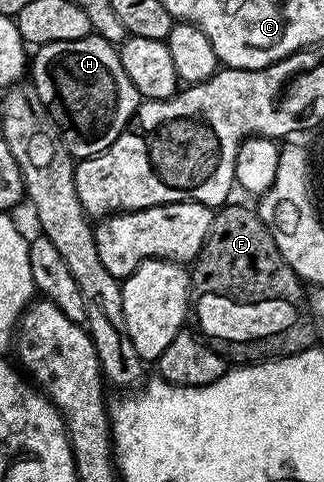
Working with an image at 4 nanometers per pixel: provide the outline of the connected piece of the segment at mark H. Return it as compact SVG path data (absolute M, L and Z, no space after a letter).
M94 32L81 40L50 42L38 47L29 62L29 78L37 96L41 96L41 104L45 104L51 118L59 125L63 143L71 157L76 160L105 152L105 148L109 148L109 144L113 144L113 140L117 140L117 136L121 136L132 125L135 109L141 101L139 89L133 80L129 80L129 72L125 72L121 64L118 49Z

